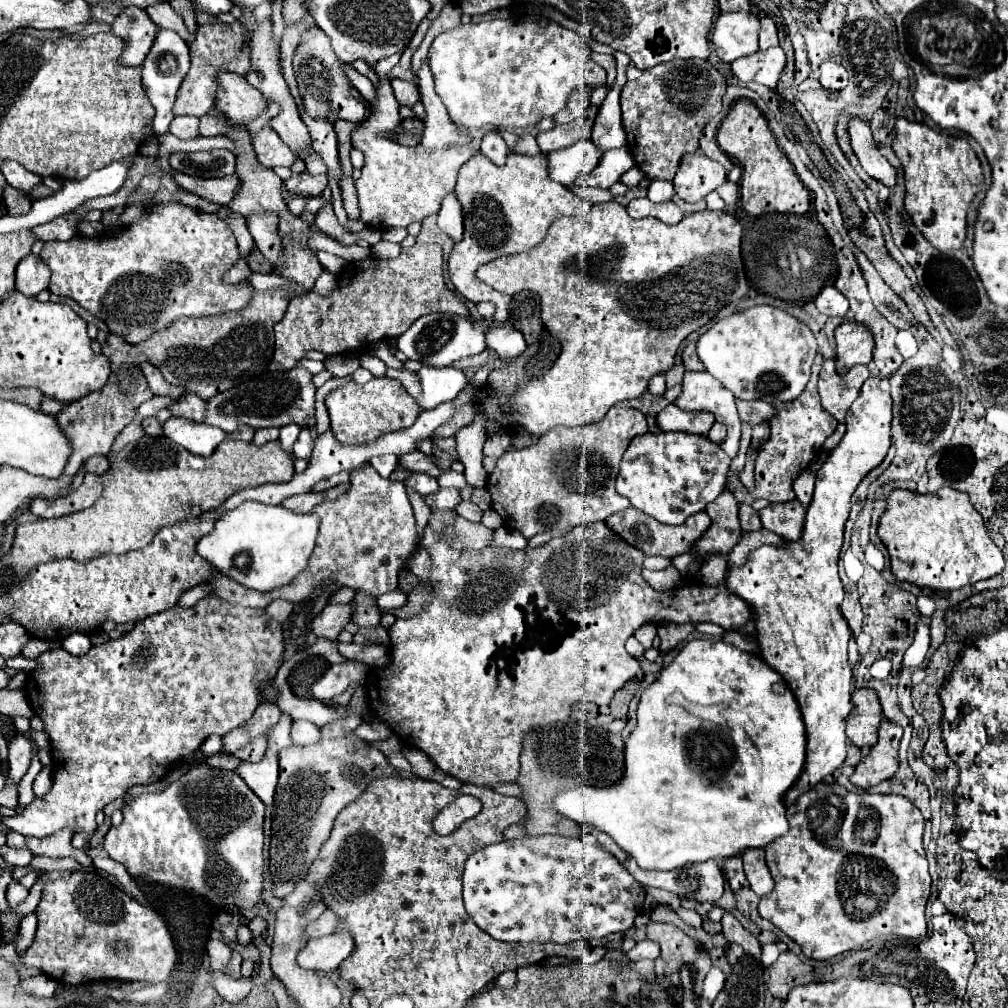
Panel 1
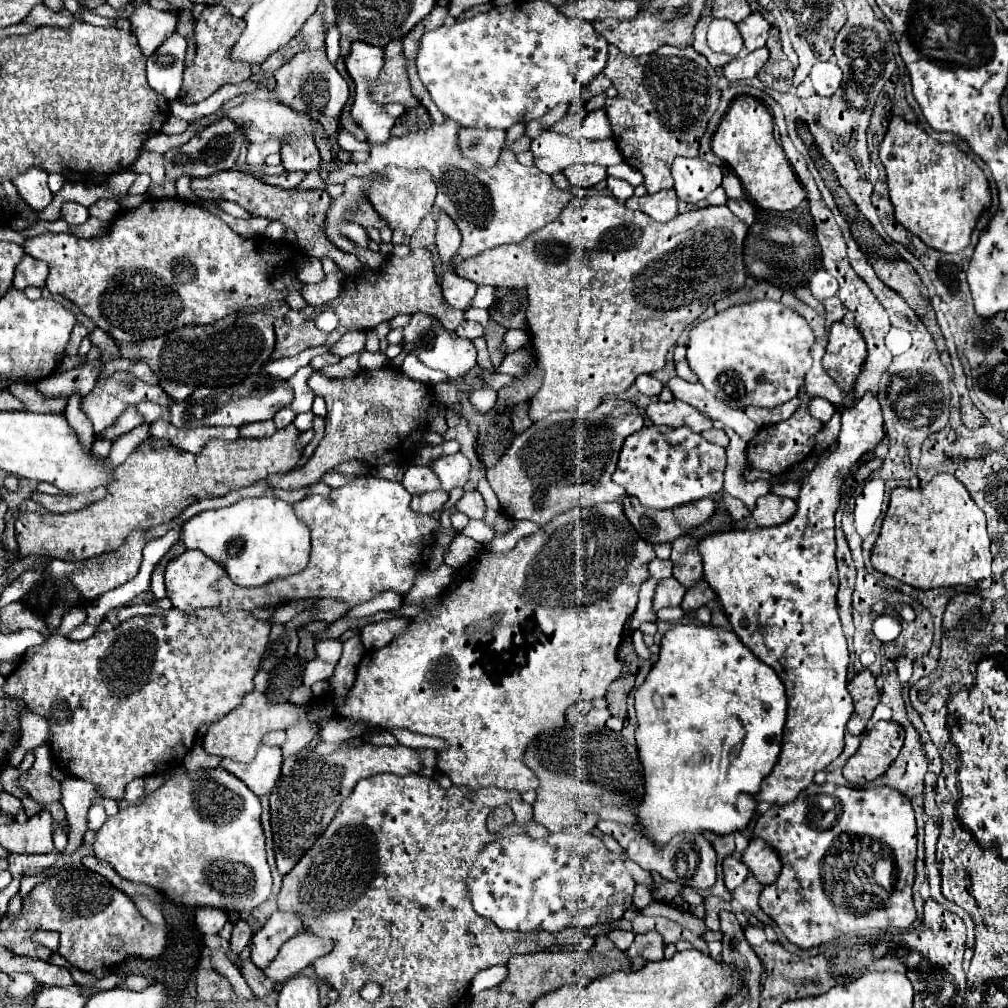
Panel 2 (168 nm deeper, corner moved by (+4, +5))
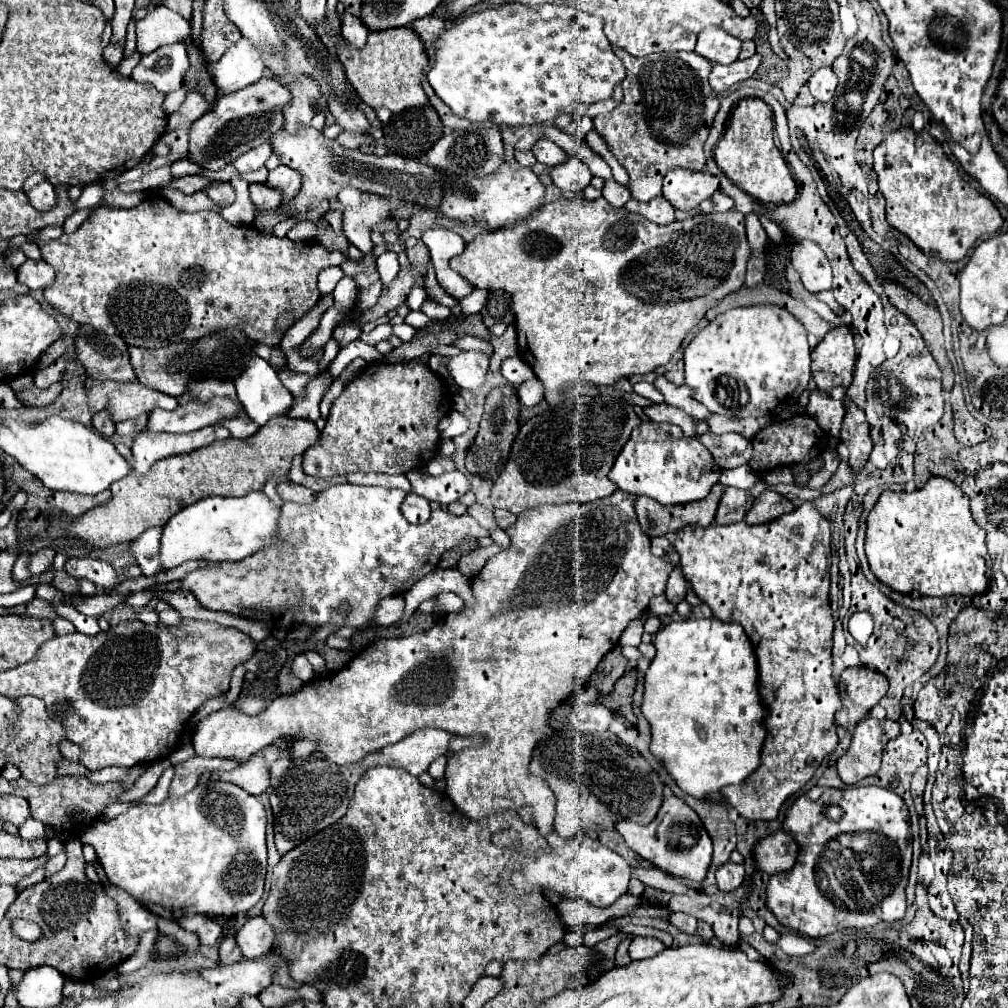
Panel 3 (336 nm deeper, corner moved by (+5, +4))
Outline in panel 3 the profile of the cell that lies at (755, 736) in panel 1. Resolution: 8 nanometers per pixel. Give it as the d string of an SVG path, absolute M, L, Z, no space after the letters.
M713 617L671 621L657 631L653 643L657 655L647 669L641 701L641 713L651 725L651 753L685 795L723 801L721 789L725 785L743 783L761 763L759 751L767 737L763 727L767 709L759 699L759 665L751 641L741 625L723 623Z

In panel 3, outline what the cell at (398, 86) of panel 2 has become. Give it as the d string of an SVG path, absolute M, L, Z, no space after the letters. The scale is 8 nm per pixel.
M389 29L381 33L369 33L367 45L361 51L347 49L347 43L343 37L335 35L339 61L345 67L345 75L369 107L387 107L393 113L399 113L409 107L421 107L427 103L427 95L421 89L421 73L427 67L427 55L423 49L421 39L409 29Z

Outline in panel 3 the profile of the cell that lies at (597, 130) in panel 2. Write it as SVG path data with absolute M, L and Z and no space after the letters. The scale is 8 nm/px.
M589 131L587 135L585 135L585 143L595 151L595 153L599 153L611 167L615 167L615 165L619 165L619 161L611 155L611 151L609 151L609 147L607 147L607 143L603 143L603 137L597 133L597 131Z

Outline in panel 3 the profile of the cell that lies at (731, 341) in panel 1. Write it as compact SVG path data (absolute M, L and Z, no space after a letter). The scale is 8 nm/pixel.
M751 305L751 307L737 307L737 309L729 309L721 315L717 315L713 321L709 321L701 331L697 331L691 339L691 343L685 347L685 383L689 387L695 389L695 399L701 401L711 413L719 413L719 415L727 415L727 417L767 417L773 415L777 407L787 407L797 403L799 395L807 389L807 383L811 379L811 347L807 343L807 331L805 327L787 311L781 309L777 305Z

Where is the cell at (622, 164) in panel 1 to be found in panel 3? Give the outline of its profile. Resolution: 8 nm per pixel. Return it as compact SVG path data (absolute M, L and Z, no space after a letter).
M569 157L565 163L557 165L551 169L551 179L553 183L563 189L563 191L583 191L585 187L589 187L593 175L587 169L587 165L579 159L579 157Z

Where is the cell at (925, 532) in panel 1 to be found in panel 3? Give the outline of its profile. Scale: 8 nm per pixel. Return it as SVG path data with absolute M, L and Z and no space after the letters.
M931 477L923 489L917 489L913 493L883 491L877 505L867 517L865 553L875 577L899 593L919 593L927 597L975 597L985 593L989 587L991 557L985 547L985 531L973 521L969 511L969 499L961 491L961 487L943 477Z

